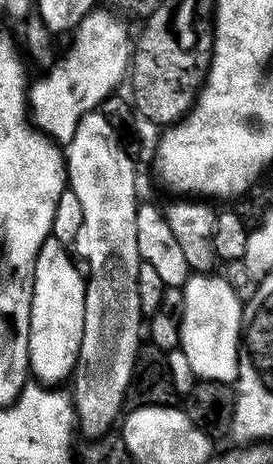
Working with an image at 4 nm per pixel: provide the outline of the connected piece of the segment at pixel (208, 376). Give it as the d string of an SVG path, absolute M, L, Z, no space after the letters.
M195 273L188 276L184 283L178 348L188 359L196 378L231 383L239 376L243 302L233 293L223 275L215 276L211 273Z

